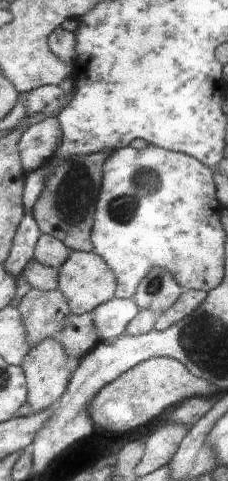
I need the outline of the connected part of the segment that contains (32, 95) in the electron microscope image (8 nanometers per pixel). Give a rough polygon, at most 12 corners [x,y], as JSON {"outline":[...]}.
{"outline":[[56,85],[38,87],[23,96],[30,115],[58,114],[66,104]]}

